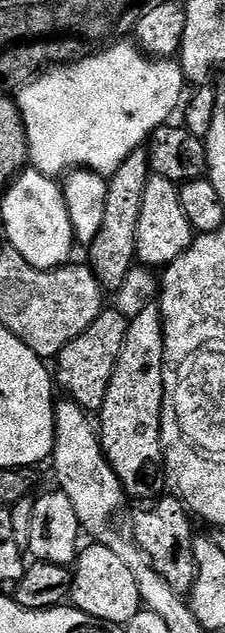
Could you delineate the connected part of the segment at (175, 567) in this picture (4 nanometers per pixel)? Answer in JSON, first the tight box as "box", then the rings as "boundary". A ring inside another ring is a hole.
{"box":[131,495,197,595],"boundary":[[[173,495],[164,497],[154,500],[150,509],[141,509],[134,515],[131,536],[141,552],[148,557],[150,567],[166,581],[171,591],[188,595],[193,592],[193,584],[197,578],[197,564],[193,554],[195,521],[185,508],[184,501]]]}

